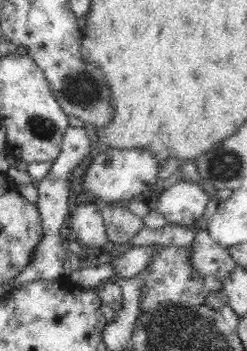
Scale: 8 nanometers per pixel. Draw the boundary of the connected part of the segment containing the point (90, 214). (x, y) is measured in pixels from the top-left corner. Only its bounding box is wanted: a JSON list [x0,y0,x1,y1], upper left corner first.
[70,201,107,248]

